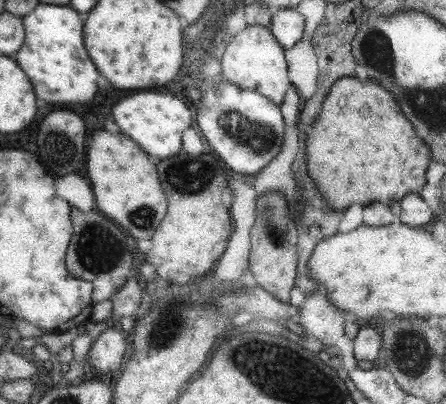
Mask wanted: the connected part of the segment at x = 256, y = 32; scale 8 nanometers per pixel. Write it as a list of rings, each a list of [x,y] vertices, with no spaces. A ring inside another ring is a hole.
[[[245,25],[235,33],[226,43],[220,57],[220,65],[223,80],[240,88],[259,92],[277,105],[281,103],[283,95],[291,86],[285,49],[274,38],[270,29],[262,25]]]

